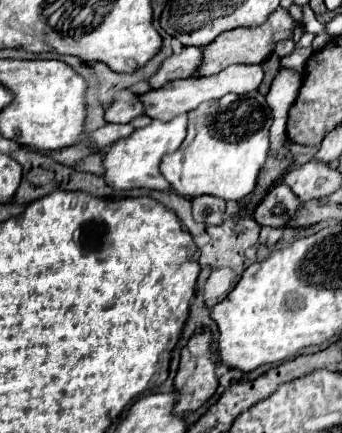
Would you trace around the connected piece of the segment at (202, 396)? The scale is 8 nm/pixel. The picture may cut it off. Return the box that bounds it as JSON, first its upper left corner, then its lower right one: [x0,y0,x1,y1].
[174,331,218,417]

